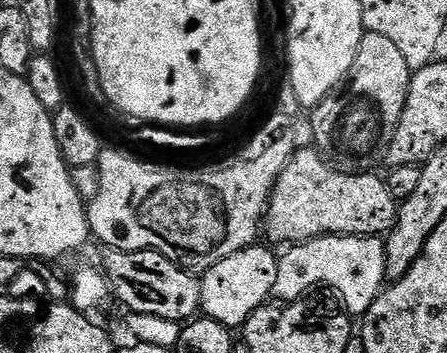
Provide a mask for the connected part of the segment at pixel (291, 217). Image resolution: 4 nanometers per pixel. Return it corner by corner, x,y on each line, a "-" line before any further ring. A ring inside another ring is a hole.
308,146
309,148
298,147
293,154
293,157
289,159
289,165
281,171
279,178
275,182
273,187
273,193
269,199
269,209
265,212
265,219
263,221
263,236
270,245
278,246
292,246
295,244
302,244
304,240
314,240
320,236
379,236
384,237
393,228
394,222
397,220
397,211
399,209
399,201
389,193
389,185
384,179
381,180
377,176
368,176
367,173
361,172
358,176
352,176
349,172
341,172
340,167
334,166
326,157
322,156
317,151
316,147

